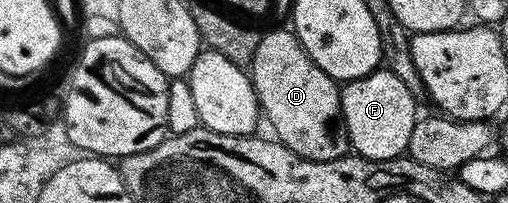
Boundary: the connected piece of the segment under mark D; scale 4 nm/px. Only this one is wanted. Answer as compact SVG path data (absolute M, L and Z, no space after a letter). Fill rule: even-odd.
M289 27L263 31L258 38L256 54L248 66L250 81L254 84L254 93L258 99L261 115L270 123L273 135L279 144L292 150L300 158L328 162L351 151L350 140L346 136L346 127L342 125L342 93L339 81L334 80L302 49L302 43Z

